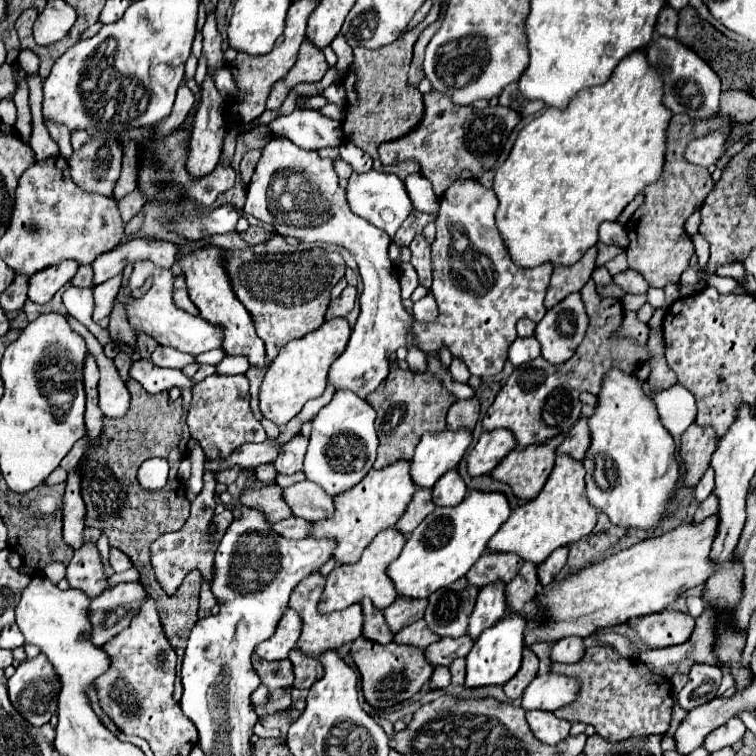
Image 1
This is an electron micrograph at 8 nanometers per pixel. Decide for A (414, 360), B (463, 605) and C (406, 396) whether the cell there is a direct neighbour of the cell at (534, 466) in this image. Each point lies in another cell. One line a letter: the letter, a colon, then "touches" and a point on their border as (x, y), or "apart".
A: apart
B: apart
C: apart

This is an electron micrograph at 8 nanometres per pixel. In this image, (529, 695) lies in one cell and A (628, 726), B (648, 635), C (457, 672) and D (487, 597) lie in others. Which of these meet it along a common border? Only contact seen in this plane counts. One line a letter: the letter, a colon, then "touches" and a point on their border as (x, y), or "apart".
A: touches (574, 679)
B: apart
C: apart
D: apart

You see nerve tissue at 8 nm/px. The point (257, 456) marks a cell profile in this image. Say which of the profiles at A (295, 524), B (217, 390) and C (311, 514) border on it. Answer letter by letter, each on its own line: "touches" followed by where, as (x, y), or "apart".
A: apart
B: touches (236, 448)
C: apart

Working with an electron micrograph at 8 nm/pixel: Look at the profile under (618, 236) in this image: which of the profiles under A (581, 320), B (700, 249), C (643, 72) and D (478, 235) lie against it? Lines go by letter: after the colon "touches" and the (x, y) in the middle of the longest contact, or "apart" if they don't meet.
A: apart
B: apart
C: touches (600, 224)
D: apart

